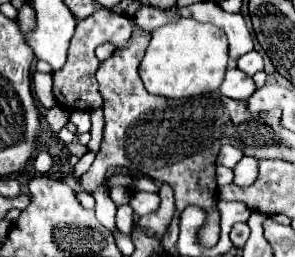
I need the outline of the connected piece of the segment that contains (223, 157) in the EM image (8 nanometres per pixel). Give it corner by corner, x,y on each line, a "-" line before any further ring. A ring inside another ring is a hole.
224,146
218,154
218,164
224,164
226,168
234,168
240,160
242,160
242,152
238,148
232,148
232,146

